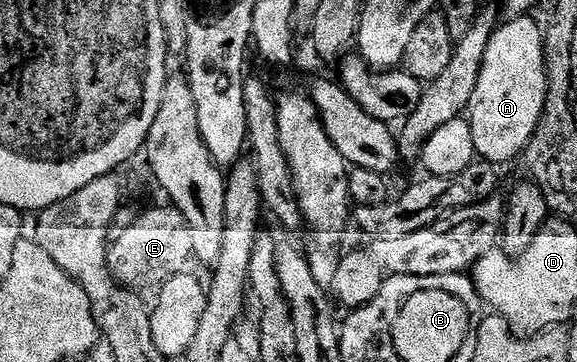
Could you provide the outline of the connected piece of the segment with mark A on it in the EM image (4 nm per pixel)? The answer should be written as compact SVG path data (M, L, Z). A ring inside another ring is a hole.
M533 16L502 21L483 56L479 84L469 101L467 121L478 155L494 164L509 162L524 151L545 107L545 49L539 22Z

